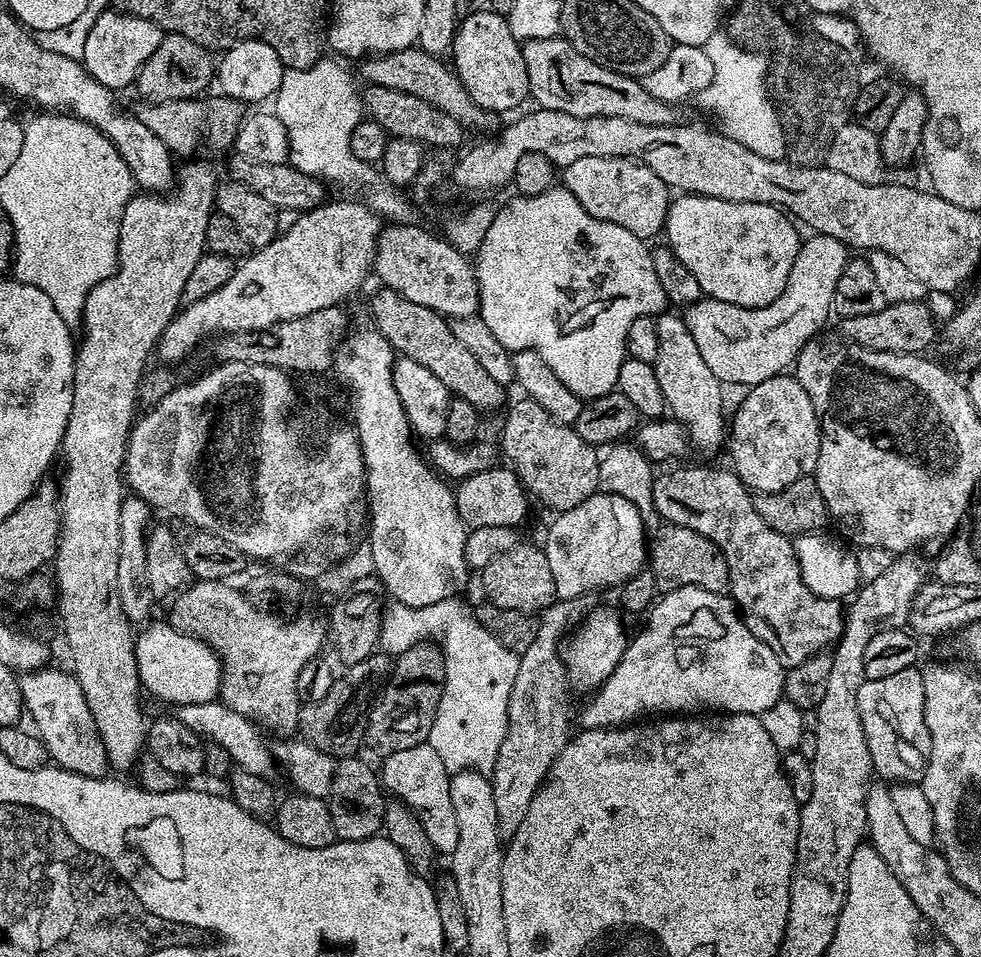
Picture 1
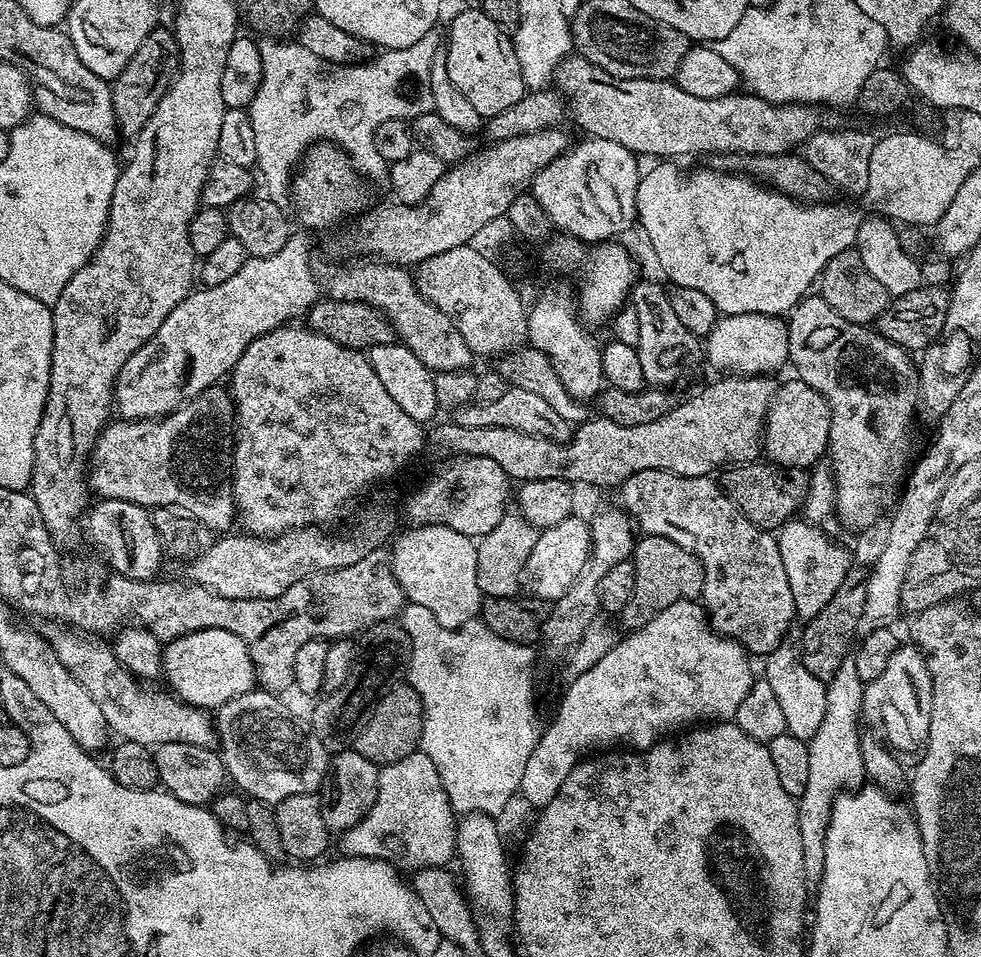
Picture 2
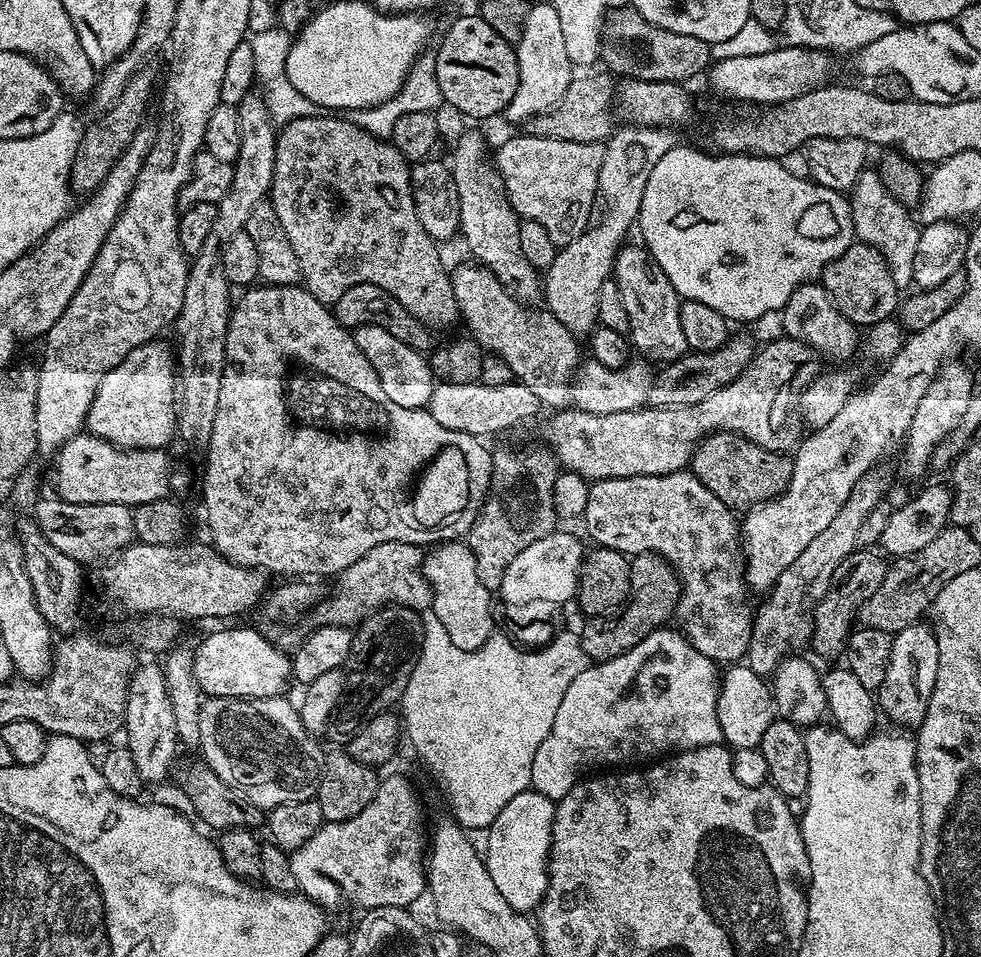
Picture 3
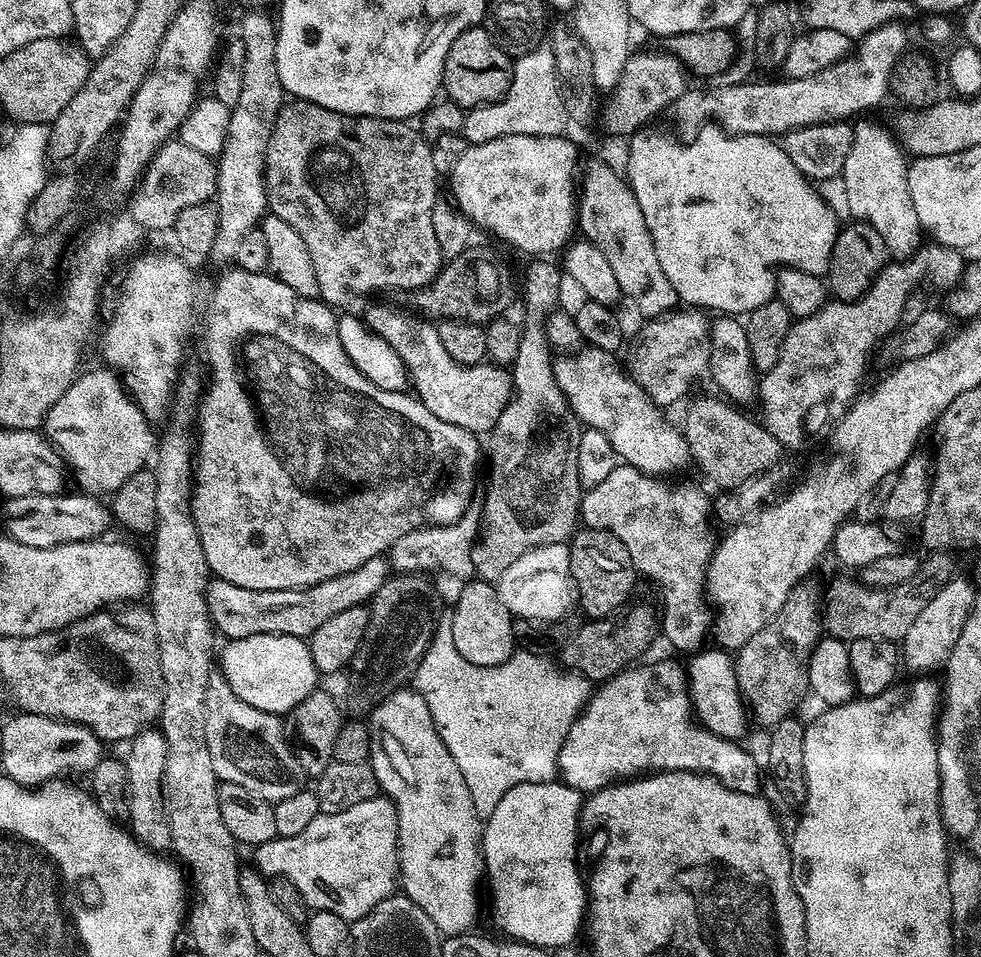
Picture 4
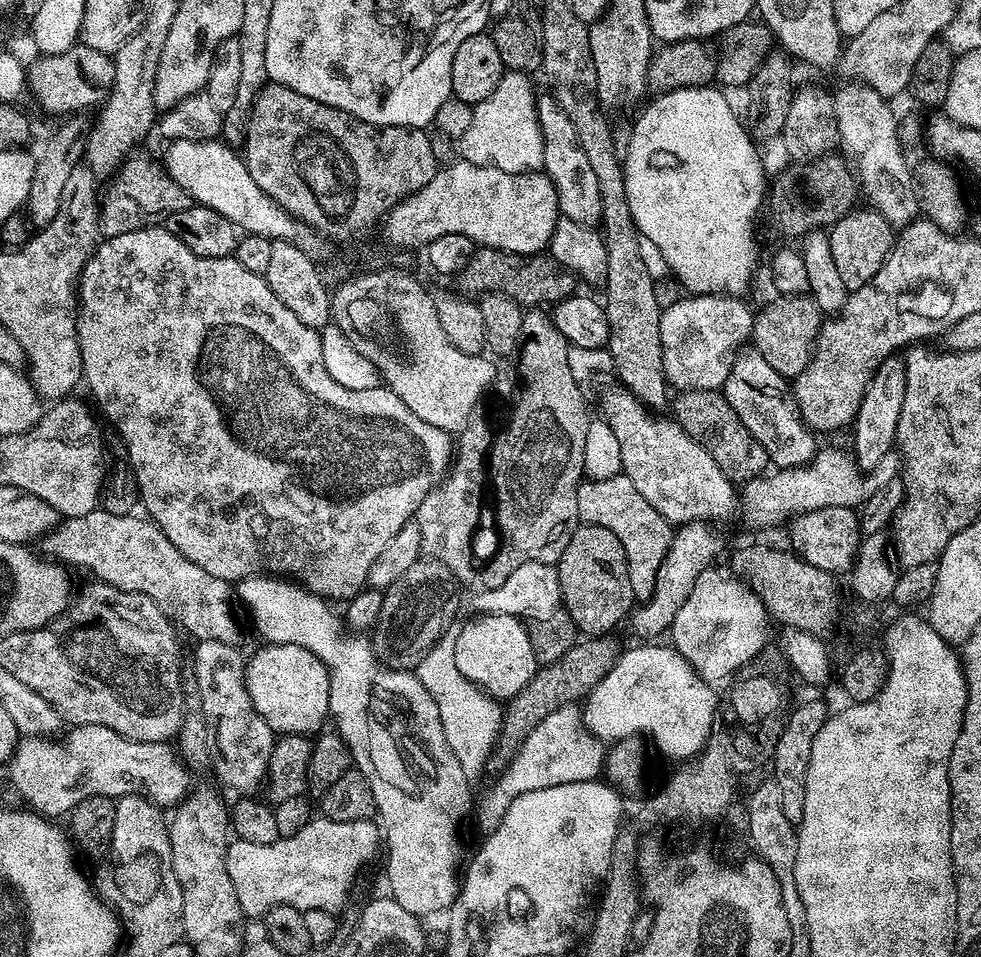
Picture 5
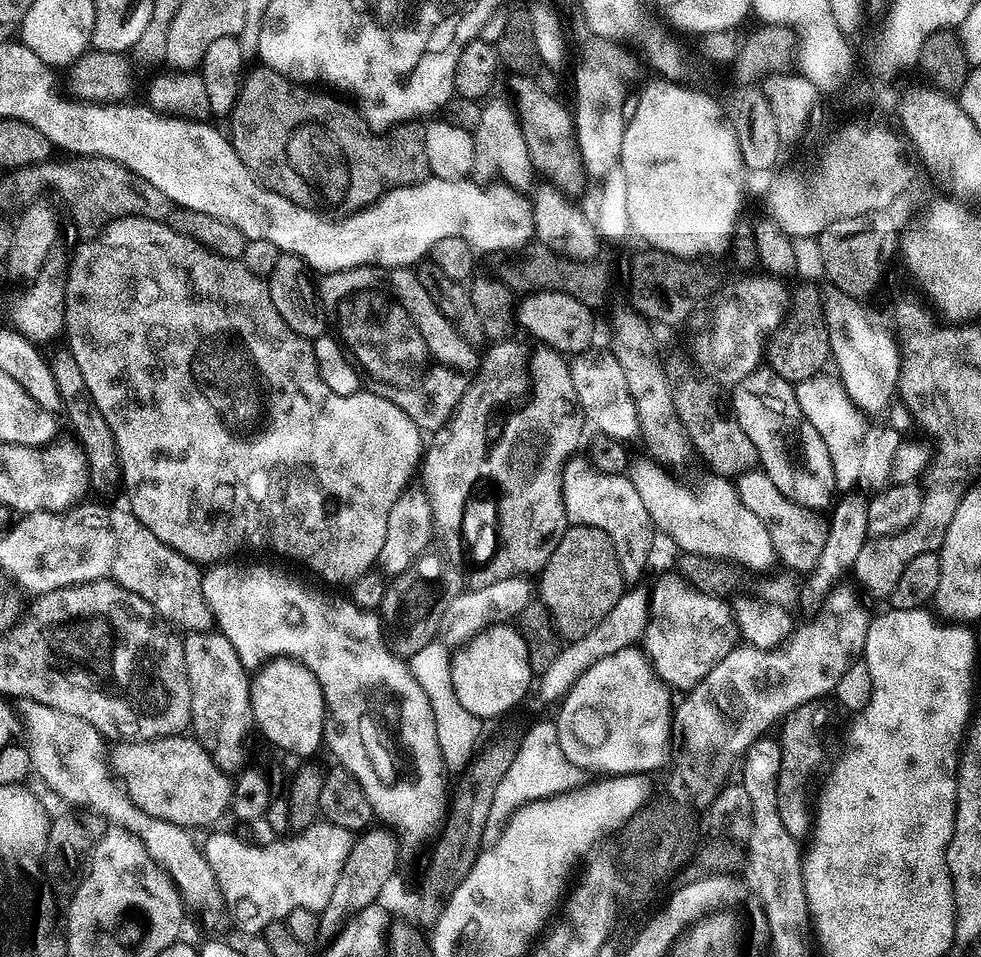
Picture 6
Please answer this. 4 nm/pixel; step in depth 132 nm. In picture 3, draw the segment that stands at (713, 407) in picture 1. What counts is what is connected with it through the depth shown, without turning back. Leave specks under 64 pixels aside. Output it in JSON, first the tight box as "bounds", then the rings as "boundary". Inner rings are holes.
{"bounds":[614,243,689,362],"boundary":[[[625,243],[616,256],[616,267],[614,269],[614,279],[622,294],[622,302],[626,305],[626,314],[628,315],[627,335],[630,337],[631,347],[635,351],[637,348],[638,351],[645,352],[649,356],[649,358],[647,357],[649,361],[664,360],[660,362],[671,362],[679,360],[689,351],[686,334],[682,334],[682,318],[680,317],[682,298],[674,290],[674,286],[670,286],[670,278],[666,278],[666,274],[662,274],[662,266],[658,266],[658,262],[654,262],[654,258],[649,254],[648,249],[639,243],[636,244]]]}

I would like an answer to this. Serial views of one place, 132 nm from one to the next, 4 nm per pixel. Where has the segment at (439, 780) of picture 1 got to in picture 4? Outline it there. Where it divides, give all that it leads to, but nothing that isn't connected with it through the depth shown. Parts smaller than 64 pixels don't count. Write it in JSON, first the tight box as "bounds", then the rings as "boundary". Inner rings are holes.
{"bounds":[254,794,400,922],"boundary":[[[377,794],[366,802],[358,802],[358,806],[350,806],[350,810],[342,810],[342,814],[321,812],[302,834],[277,836],[270,842],[255,845],[254,852],[255,867],[265,877],[285,876],[294,882],[309,909],[329,911],[328,892],[333,892],[340,904],[332,904],[330,911],[349,922],[360,920],[398,888],[400,859],[396,803]]]}

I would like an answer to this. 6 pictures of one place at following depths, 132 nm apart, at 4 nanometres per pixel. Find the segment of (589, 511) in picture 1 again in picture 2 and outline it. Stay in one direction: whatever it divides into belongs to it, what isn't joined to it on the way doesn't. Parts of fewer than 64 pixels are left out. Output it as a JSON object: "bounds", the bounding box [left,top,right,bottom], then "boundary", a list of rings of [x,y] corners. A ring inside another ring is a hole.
{"bounds":[523,515,592,602],"boundary":[[[579,515],[567,516],[558,526],[550,526],[540,532],[538,542],[534,542],[534,550],[530,550],[530,558],[526,562],[523,575],[528,576],[528,588],[538,600],[555,602],[570,590],[574,578],[582,574],[589,556],[592,555],[592,530],[587,519],[579,520]]]}

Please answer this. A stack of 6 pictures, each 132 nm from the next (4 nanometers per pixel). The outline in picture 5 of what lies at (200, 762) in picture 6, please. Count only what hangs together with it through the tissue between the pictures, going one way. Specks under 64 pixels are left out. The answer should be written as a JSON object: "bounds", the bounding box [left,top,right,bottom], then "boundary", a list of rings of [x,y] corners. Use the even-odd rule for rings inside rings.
{"bounds":[8,724,188,818],"boundary":[[[77,724],[67,729],[61,740],[54,739],[51,735],[24,736],[16,745],[8,772],[12,775],[12,784],[16,792],[25,800],[27,807],[41,816],[49,818],[67,817],[82,798],[91,796],[110,796],[119,798],[133,793],[136,784],[142,784],[146,794],[153,803],[161,806],[174,806],[187,795],[188,771],[182,763],[177,749],[171,743],[159,740],[158,742],[142,742],[126,738],[106,726],[97,724]]]}

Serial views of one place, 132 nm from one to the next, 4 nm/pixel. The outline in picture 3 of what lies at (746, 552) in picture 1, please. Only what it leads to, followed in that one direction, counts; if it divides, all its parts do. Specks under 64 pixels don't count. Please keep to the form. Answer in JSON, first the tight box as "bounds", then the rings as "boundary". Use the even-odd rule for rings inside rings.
{"bounds":[582,471,753,666],"boundary":[[[691,471],[671,472],[665,476],[631,476],[597,480],[589,487],[586,510],[582,517],[587,539],[593,545],[618,550],[631,558],[643,552],[663,556],[680,579],[680,597],[674,617],[675,627],[687,638],[698,654],[715,660],[717,665],[728,666],[747,657],[752,633],[753,613],[744,603],[750,597],[742,575],[742,528],[735,520],[733,509],[728,508]]]}

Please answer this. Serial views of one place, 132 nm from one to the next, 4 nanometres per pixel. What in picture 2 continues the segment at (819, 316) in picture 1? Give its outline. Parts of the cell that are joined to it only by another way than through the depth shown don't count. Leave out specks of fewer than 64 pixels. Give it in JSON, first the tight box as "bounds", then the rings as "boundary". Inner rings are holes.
{"bounds":[706,314,789,376],"boundary":[[[734,314],[733,316],[721,315],[717,319],[715,326],[710,330],[710,334],[706,337],[706,360],[709,360],[714,367],[717,368],[717,373],[731,374],[733,376],[766,376],[769,374],[776,374],[783,364],[789,363],[788,358],[788,325],[781,317],[778,316],[766,316],[764,314]]]}

